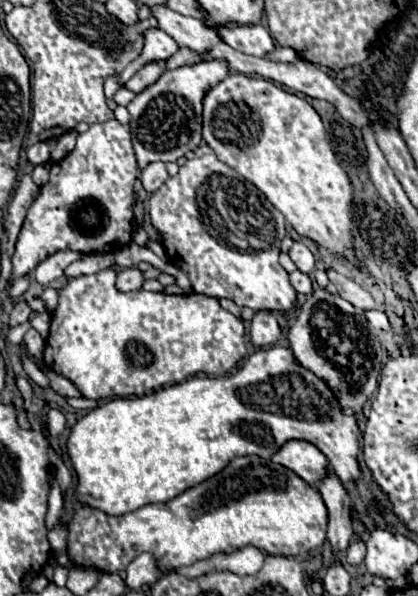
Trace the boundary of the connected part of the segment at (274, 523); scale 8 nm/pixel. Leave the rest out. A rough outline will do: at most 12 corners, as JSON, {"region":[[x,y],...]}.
{"region":[[236,457],[166,503],[82,505],[76,565],[176,569],[254,545],[306,555],[326,505],[296,473]]}

